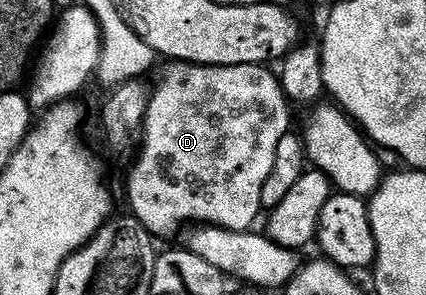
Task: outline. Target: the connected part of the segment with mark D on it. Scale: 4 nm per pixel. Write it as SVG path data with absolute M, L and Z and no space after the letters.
M185 62L163 63L162 73L158 76L154 88L149 93L146 101L146 113L142 119L142 131L140 133L140 145L142 149L138 152L138 157L134 160L134 165L130 168L130 173L126 176L126 200L130 203L130 208L134 211L133 219L141 227L150 233L151 237L170 236L173 232L178 232L182 224L192 224L191 226L213 226L215 228L226 228L228 231L244 232L251 227L250 224L257 218L258 212L262 208L260 202L260 190L264 190L264 178L268 178L268 170L272 170L272 158L276 158L276 146L284 134L291 131L290 111L291 105L288 103L286 95L282 93L282 85L279 77L269 72L269 67L261 64L233 64L224 66L223 64L188 64Z

